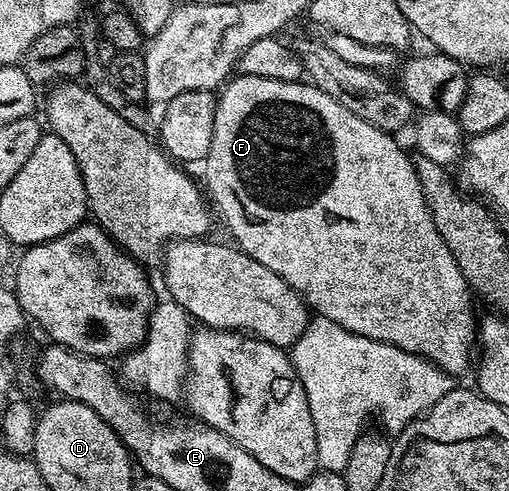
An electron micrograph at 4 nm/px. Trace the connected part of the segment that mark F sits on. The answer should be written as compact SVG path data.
M234 75L232 79L228 81L220 89L217 96L217 109L215 110L215 130L211 134L211 150L205 156L203 161L203 167L205 167L205 184L207 189L207 196L210 201L215 205L215 212L225 219L225 224L229 227L229 232L233 235L232 243L242 251L246 252L256 262L259 262L262 266L267 266L268 269L273 270L275 274L279 274L279 277L283 278L287 282L288 286L291 286L301 295L307 305L316 315L323 318L331 318L331 322L335 322L339 326L343 326L343 330L348 332L354 332L360 336L366 336L371 338L375 342L387 342L391 346L399 346L399 350L407 350L411 354L416 356L422 356L425 360L430 360L432 364L441 368L443 371L448 372L453 378L459 378L465 371L470 368L475 360L475 349L479 344L479 320L478 317L473 317L473 300L471 295L471 289L468 282L463 278L463 274L459 270L459 266L455 262L455 258L451 254L451 250L447 250L447 242L443 242L443 238L439 234L439 230L435 226L435 222L431 218L431 210L427 206L427 202L423 198L423 186L419 182L417 177L417 171L413 165L411 156L401 149L401 144L397 141L396 135L384 132L379 126L373 125L371 122L364 121L358 114L353 114L346 107L342 106L331 98L329 94L325 94L323 90L314 88L309 82L293 83L291 81L273 81L271 78L263 77L251 77L245 75Z

